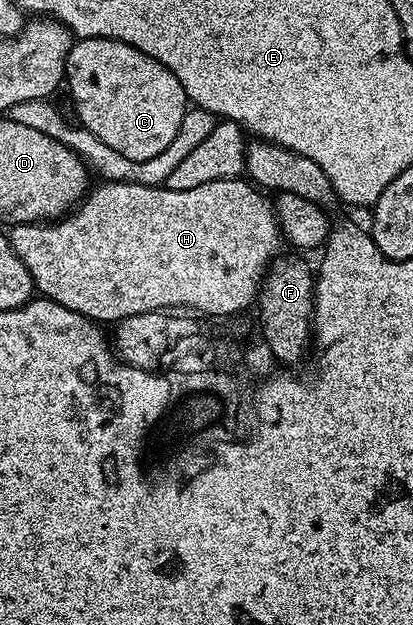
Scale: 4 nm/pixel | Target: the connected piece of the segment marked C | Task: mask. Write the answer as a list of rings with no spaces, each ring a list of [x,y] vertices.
[[[81,38],[72,45],[65,86],[71,89],[82,126],[93,132],[97,140],[105,140],[113,152],[138,162],[153,160],[157,152],[169,148],[189,109],[185,88],[181,88],[169,68],[112,38]]]

